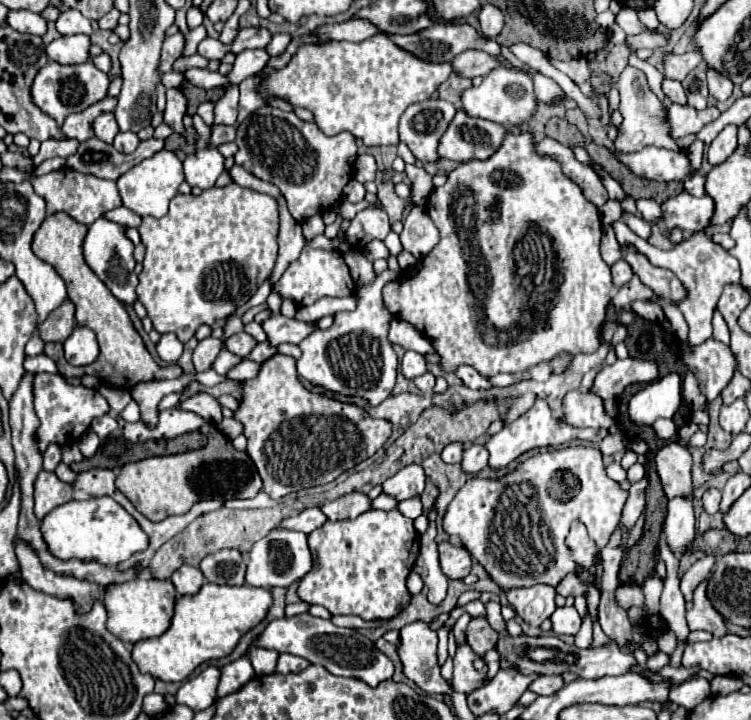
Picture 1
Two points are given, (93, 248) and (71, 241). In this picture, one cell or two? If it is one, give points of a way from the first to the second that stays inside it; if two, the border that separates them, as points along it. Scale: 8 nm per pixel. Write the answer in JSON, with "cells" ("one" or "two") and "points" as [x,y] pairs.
{"cells":"two","points":[[87,227],[86,237],[83,239],[82,246],[86,264],[104,282],[106,288],[125,305]]}

